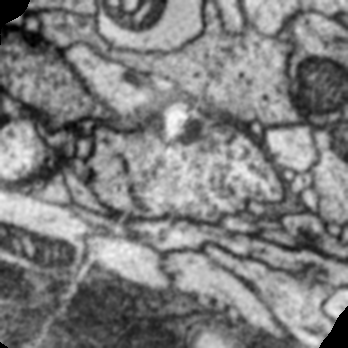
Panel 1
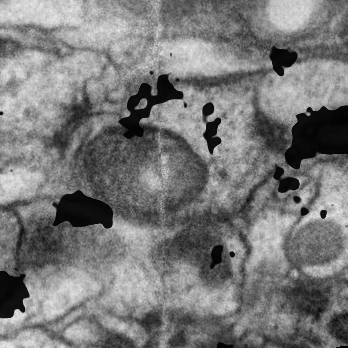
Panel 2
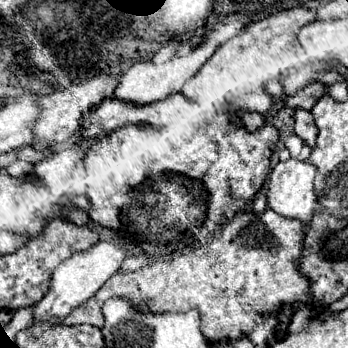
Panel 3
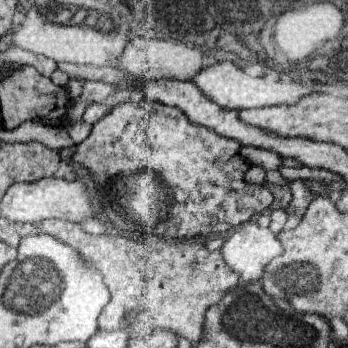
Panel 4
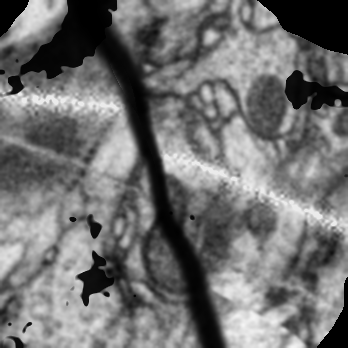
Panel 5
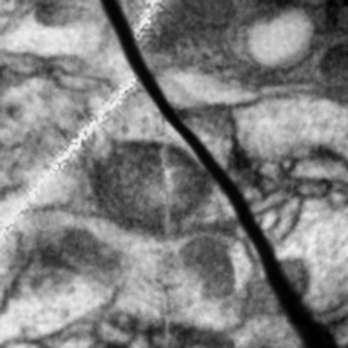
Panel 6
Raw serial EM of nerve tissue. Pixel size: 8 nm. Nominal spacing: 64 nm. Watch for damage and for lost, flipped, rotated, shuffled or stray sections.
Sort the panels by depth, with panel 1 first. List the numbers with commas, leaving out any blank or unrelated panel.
1, 4, 3, 6, 2, 5

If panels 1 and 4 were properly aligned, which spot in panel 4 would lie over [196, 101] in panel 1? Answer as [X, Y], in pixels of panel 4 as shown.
[146, 231]

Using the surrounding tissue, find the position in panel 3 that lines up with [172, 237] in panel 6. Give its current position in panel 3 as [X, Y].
[212, 246]

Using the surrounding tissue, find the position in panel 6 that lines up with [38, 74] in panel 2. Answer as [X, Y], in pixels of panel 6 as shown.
[38, 99]

